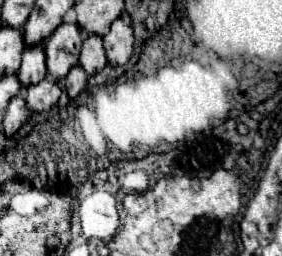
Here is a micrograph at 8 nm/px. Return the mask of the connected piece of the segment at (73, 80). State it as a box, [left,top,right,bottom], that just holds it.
[65,64,87,100]

